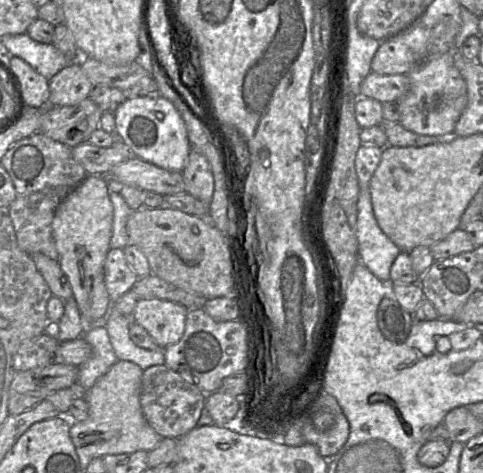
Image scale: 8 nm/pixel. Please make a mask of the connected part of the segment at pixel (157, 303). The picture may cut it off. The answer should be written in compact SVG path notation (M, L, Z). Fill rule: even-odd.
M139 299L131 321L142 326L160 349L177 343L185 330L188 310L180 304L160 299Z

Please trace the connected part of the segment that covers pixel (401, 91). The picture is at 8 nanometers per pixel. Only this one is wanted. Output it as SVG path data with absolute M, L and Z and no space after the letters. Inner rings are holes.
M371 71L360 86L360 96L381 103L398 101L408 92L409 85L407 74L380 75Z

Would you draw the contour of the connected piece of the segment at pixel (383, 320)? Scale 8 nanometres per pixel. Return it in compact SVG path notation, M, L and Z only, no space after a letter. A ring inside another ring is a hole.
M391 292L378 305L377 322L385 338L394 343L403 343L414 323L414 315L406 311Z

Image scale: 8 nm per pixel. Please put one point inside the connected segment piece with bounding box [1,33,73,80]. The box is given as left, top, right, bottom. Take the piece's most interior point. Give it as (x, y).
(46, 59)

